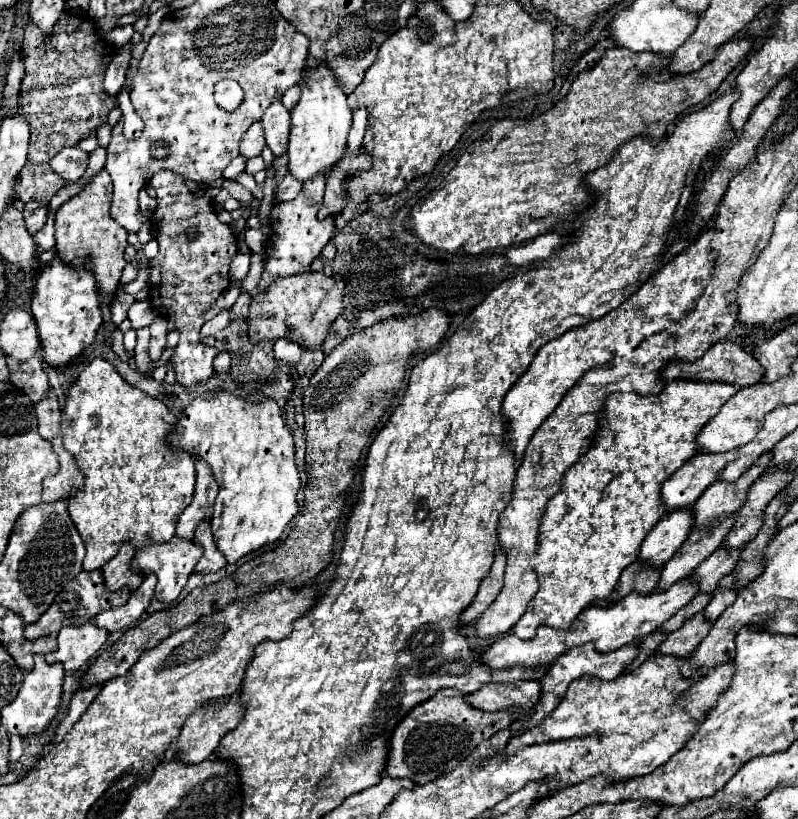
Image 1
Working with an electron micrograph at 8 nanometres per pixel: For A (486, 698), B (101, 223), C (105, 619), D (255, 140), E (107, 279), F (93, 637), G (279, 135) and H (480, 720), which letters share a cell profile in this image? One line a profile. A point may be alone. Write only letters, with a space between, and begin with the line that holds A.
A
B E
C
D
F
G
H

